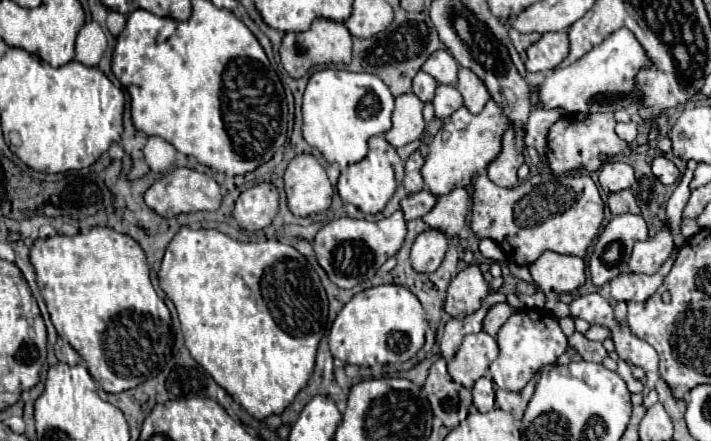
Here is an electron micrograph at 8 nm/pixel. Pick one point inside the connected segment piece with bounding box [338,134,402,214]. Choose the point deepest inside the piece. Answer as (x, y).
(370, 183)

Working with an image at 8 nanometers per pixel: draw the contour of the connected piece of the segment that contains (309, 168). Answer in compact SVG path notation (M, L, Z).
M298 154L284 172L288 208L294 216L310 216L328 210L332 184L326 170L312 154Z

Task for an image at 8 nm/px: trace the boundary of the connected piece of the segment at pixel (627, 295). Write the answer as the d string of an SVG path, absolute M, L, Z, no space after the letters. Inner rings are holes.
M674 248L674 252L670 254L670 258L660 266L660 270L656 274L636 274L636 272L624 272L620 276L616 276L610 282L610 296L612 300L624 300L624 302L644 302L648 300L658 286L664 282L664 278L668 276L674 260L678 256L678 248Z

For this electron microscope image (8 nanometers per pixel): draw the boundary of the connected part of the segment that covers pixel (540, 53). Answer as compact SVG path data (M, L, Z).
M548 32L526 50L526 70L542 72L556 68L568 54L568 32Z

